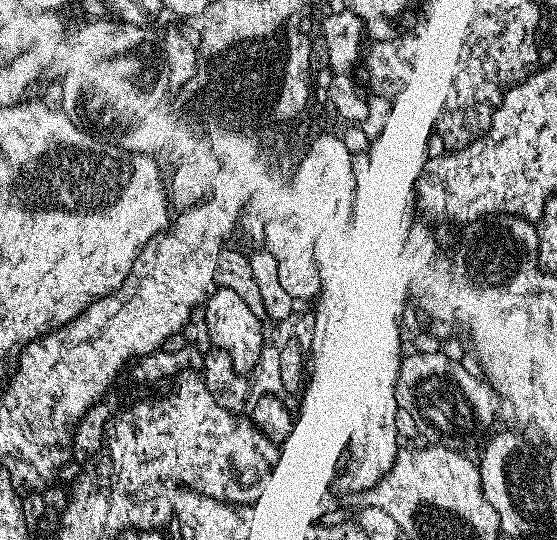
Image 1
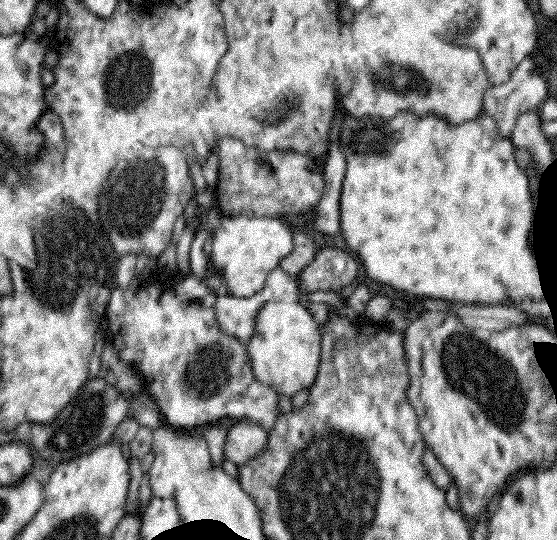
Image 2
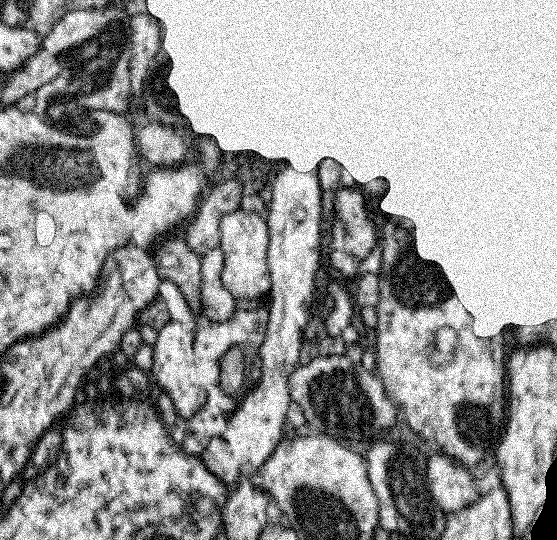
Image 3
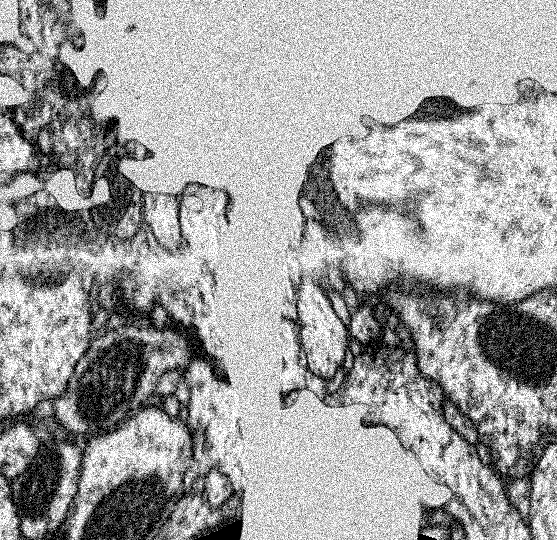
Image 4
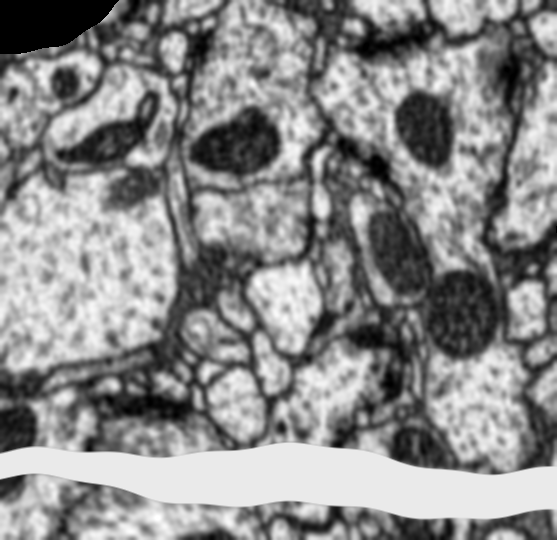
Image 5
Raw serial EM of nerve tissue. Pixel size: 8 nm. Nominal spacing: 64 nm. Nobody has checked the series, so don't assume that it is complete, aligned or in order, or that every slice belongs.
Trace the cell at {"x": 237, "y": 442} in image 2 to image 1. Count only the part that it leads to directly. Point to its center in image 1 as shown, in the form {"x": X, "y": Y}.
{"x": 272, "y": 415}

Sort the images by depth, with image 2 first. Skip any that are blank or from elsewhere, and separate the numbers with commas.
2, 5, 4, 3, 1

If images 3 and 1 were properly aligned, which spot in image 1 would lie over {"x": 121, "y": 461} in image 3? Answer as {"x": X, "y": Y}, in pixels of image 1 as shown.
{"x": 156, "y": 451}

